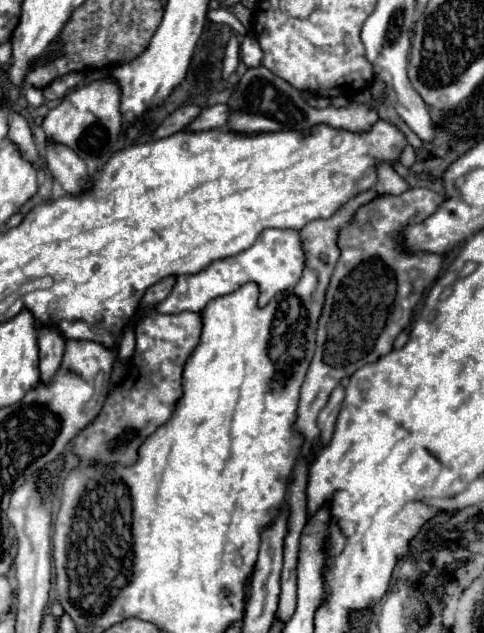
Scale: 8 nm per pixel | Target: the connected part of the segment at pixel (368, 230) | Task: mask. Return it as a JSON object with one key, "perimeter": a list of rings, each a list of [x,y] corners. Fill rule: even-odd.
{"perimeter":[[[409,188],[401,196],[377,196],[367,206],[359,208],[355,214],[355,222],[341,230],[339,234],[339,262],[335,266],[335,272],[331,276],[331,282],[327,286],[327,296],[323,304],[323,312],[319,316],[317,326],[317,348],[315,356],[311,360],[307,378],[301,388],[301,400],[297,408],[297,420],[293,424],[293,430],[303,438],[301,444],[301,458],[305,458],[309,464],[313,464],[317,450],[321,446],[319,440],[319,428],[317,428],[317,414],[327,404],[331,390],[341,382],[341,378],[351,376],[357,368],[363,364],[371,364],[393,350],[395,336],[409,324],[415,304],[421,300],[427,286],[435,282],[435,278],[441,272],[443,254],[431,254],[431,252],[409,252],[403,244],[403,230],[411,224],[423,222],[427,216],[435,214],[439,204],[445,200],[443,194],[427,190],[427,188]]]}

